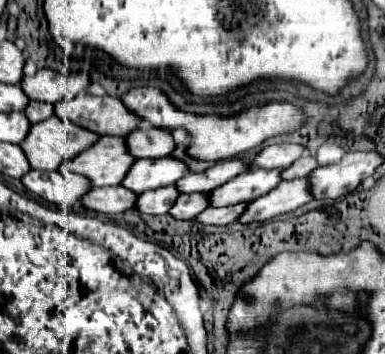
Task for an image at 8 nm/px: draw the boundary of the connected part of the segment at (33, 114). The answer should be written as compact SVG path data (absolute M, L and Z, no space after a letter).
M30 101L24 113L26 113L26 117L30 119L30 123L38 123L38 121L44 121L44 119L48 119L48 117L54 115L54 105Z

